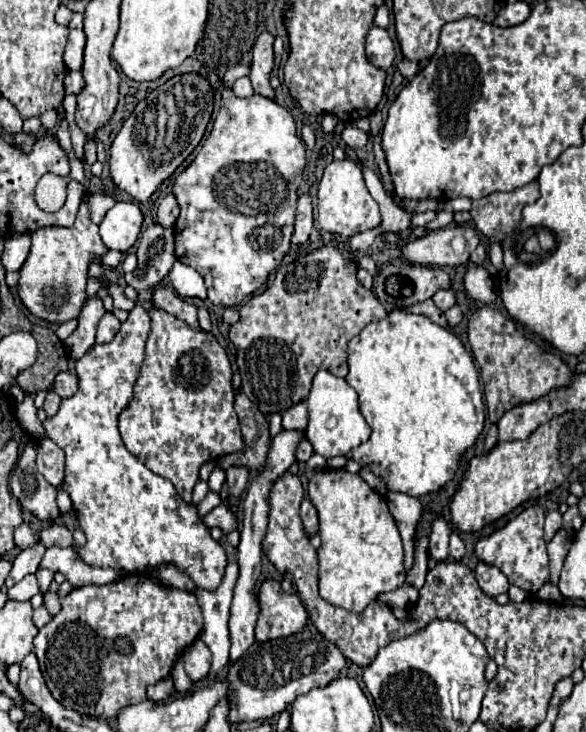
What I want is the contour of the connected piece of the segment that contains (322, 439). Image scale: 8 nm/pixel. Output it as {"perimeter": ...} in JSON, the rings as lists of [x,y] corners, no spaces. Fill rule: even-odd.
{"perimeter":[[[321,369],[313,377],[313,387],[307,397],[307,407],[309,407],[309,427],[305,431],[305,437],[313,445],[315,453],[323,455],[325,459],[337,457],[337,455],[347,455],[353,447],[357,447],[369,439],[371,429],[365,423],[363,415],[359,413],[357,393],[345,379]]]}

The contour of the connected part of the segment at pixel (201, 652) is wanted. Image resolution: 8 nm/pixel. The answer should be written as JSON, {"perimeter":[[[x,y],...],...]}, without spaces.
{"perimeter":[[[200,638],[196,639],[195,643],[185,651],[183,663],[185,663],[187,675],[193,681],[201,681],[207,677],[209,665],[211,665],[211,652]]]}

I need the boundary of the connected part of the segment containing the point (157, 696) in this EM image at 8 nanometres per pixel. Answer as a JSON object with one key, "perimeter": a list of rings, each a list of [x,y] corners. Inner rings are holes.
{"perimeter":[[[167,677],[167,679],[155,683],[155,685],[151,685],[151,687],[147,689],[147,697],[149,697],[151,701],[157,701],[157,703],[159,703],[159,701],[167,701],[167,697],[171,697],[171,695],[175,695],[171,677]]]}

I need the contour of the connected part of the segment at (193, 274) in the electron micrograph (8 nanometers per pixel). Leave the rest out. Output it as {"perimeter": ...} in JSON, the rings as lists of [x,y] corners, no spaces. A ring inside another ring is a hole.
{"perimeter":[[[175,261],[171,271],[169,271],[169,281],[173,285],[173,289],[181,295],[181,297],[197,297],[197,299],[205,299],[207,291],[203,285],[203,277],[189,265]]]}

